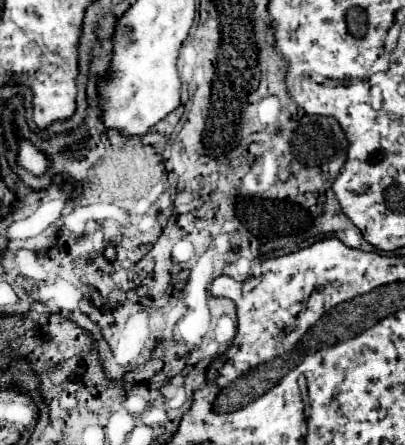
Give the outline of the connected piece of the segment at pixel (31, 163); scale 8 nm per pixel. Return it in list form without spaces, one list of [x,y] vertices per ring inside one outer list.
[[[20,140],[18,144],[18,156],[16,156],[16,164],[24,170],[28,170],[34,176],[42,176],[48,168],[50,168],[50,158],[48,154],[44,154],[42,150],[38,150],[30,140]]]

